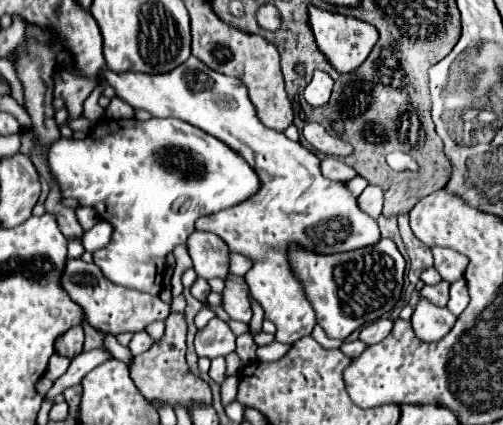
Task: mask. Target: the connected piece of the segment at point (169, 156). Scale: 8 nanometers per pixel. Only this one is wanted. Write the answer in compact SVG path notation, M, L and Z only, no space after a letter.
M101 118L91 136L83 140L55 140L43 154L51 178L59 184L61 196L75 198L81 206L95 208L99 218L113 226L111 242L93 254L93 262L113 284L147 294L161 292L165 258L175 246L187 240L199 216L241 204L259 190L255 170L239 154L203 130L191 128L175 118L151 118L147 122L115 122Z

